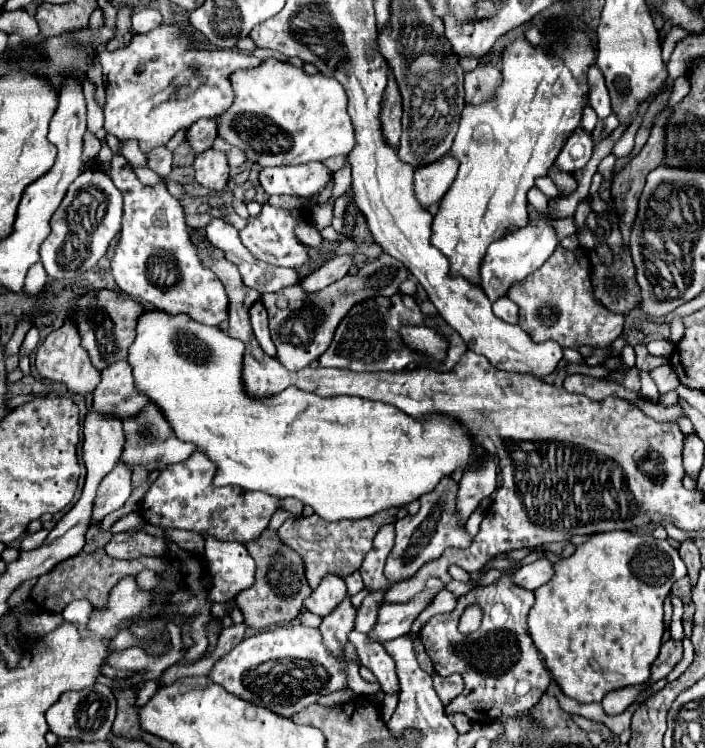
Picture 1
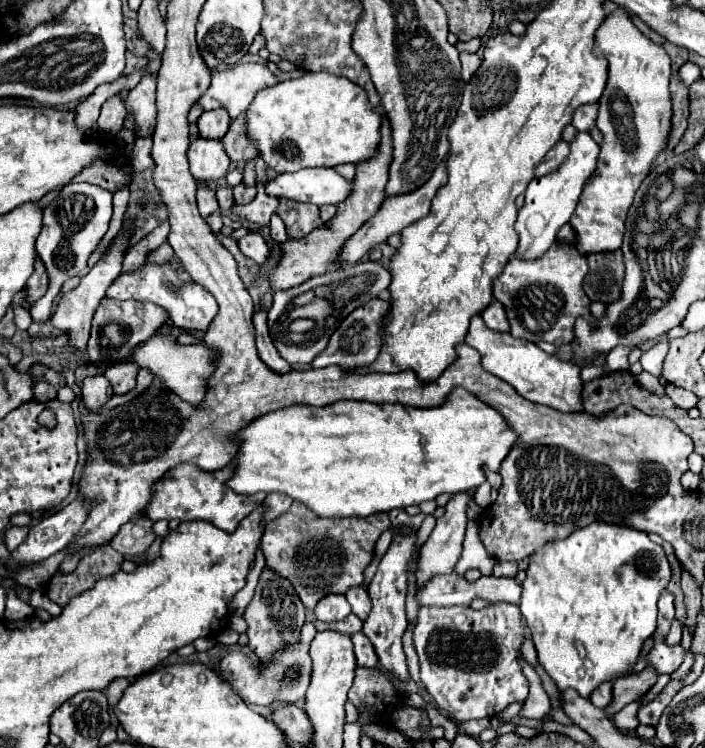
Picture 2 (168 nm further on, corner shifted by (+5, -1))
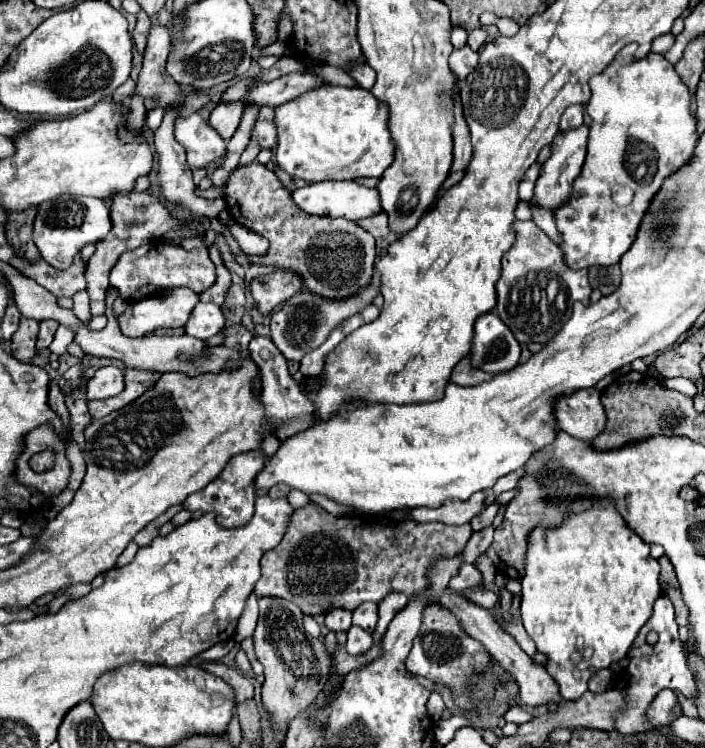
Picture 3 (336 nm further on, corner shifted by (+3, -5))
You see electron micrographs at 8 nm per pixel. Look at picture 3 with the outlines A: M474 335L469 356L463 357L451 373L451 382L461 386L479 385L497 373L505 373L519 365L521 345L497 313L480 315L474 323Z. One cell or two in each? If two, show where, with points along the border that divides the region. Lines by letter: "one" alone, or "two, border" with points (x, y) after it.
A: two, border (469, 356), (469, 364), (473, 368), (484, 370), (490, 376)

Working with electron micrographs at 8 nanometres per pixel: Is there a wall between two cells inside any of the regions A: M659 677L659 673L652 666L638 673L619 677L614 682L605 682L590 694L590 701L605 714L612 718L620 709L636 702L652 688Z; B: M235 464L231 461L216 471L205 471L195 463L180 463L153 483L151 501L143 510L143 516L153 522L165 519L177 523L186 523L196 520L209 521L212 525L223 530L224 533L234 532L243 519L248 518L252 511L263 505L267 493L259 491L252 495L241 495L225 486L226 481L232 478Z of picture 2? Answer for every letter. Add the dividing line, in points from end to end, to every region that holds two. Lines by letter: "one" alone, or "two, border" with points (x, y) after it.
A: two, border (613, 682), (611, 703), (604, 709)
B: one

